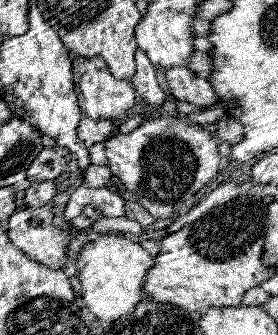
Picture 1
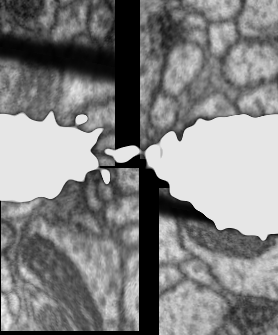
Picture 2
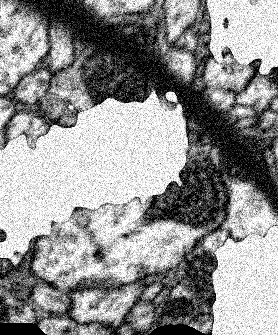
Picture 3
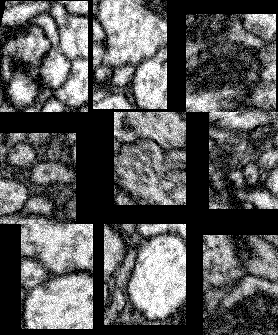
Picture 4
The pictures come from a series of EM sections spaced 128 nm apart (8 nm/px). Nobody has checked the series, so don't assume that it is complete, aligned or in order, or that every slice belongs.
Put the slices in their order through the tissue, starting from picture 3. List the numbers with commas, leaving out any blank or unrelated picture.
3, 2, 1, 4

